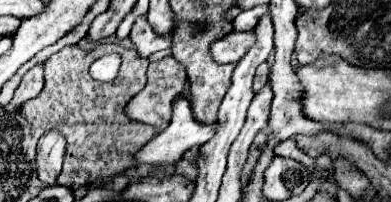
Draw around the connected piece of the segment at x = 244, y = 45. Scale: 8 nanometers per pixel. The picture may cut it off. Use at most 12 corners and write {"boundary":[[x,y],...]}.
{"boundary":[[227,33],[211,45],[217,63],[237,63],[253,33]]}

